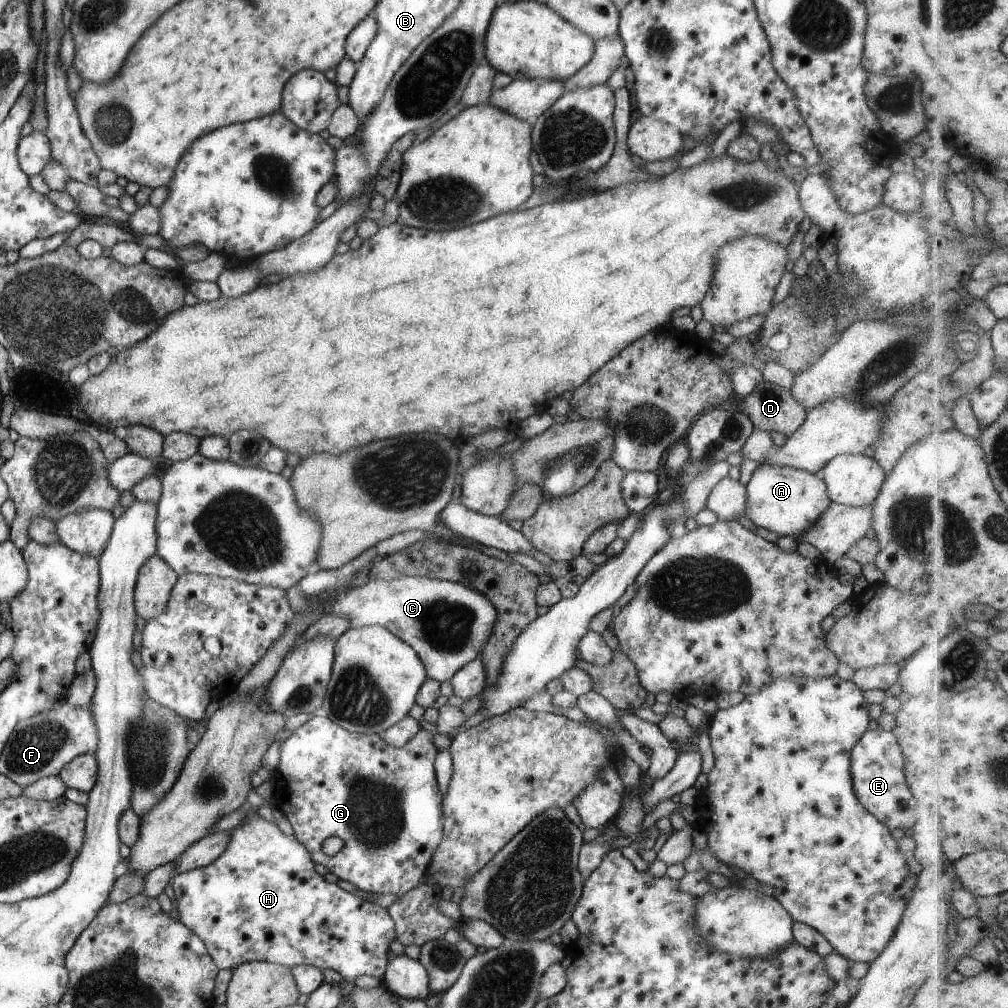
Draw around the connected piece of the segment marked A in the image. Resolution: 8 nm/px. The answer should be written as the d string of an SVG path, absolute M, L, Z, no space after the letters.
M758 463L746 484L745 494L745 516L755 526L793 538L807 530L831 501L825 483L816 473L769 463Z

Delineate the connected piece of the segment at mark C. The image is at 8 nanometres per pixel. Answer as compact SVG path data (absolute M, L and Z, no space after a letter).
M400 576L388 581L369 581L329 597L322 606L323 614L332 614L347 619L351 627L379 625L405 641L420 658L426 668L426 676L438 683L453 676L464 664L480 653L490 637L495 617L495 607L480 592L465 585L441 579Z

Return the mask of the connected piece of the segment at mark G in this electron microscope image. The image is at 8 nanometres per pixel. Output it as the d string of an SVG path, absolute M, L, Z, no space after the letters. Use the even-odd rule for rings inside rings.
M313 717L302 726L299 726L289 735L287 740L281 745L278 763L274 770L275 783L275 806L285 815L289 821L293 834L297 842L303 845L307 852L311 855L311 860L314 864L325 866L328 872L337 876L338 879L347 880L353 884L359 891L366 891L372 894L395 894L402 895L408 890L415 888L422 880L422 876L427 868L427 863L430 861L432 852L439 844L442 837L442 812L441 812L441 794L437 790L437 782L435 781L435 772L433 771L433 758L437 749L433 746L432 736L435 733L428 732L424 729L419 729L419 732L406 742L402 747L389 746L380 736L364 735L359 733L350 733L338 727L337 724L331 722L329 717ZM329 836L338 836L342 841L341 849L334 856L327 856L321 851L321 842Z

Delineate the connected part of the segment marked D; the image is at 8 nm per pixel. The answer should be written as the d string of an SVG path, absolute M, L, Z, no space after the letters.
M767 381L759 382L742 401L742 412L747 415L754 428L768 433L780 432L786 437L799 428L806 415L806 410L793 398L790 390Z

